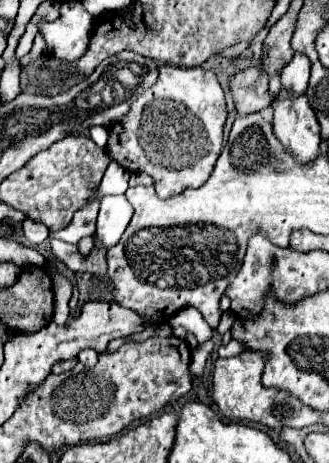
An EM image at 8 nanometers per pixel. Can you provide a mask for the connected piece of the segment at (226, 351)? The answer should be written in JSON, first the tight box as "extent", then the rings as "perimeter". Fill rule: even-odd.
{"extent":[218,339,245,358],"perimeter":[[[232,339],[227,345],[222,345],[218,350],[220,358],[236,356],[245,350],[244,345]]]}

